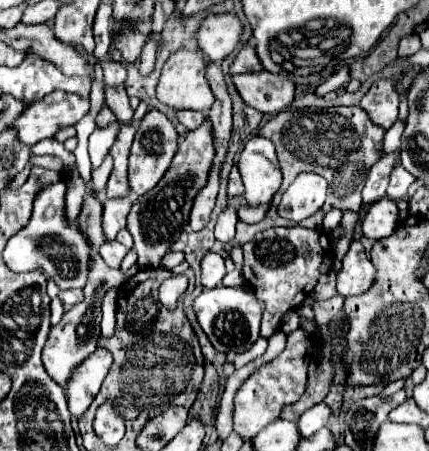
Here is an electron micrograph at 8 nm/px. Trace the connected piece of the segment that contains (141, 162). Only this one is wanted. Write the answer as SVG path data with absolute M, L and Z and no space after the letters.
M150 109L138 125L134 145L130 151L130 167L128 167L130 189L136 195L144 195L146 191L150 191L162 179L166 169L170 167L176 151L178 151L178 131L176 131L174 123L162 111Z

